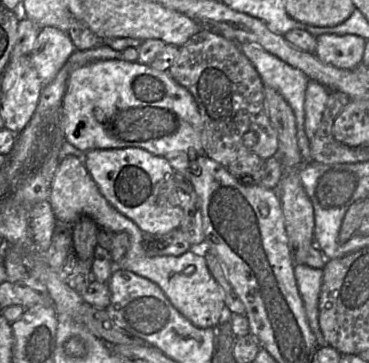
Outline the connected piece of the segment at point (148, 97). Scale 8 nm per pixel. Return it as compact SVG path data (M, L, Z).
M101 60L82 66L69 75L61 103L65 141L82 152L93 149L142 148L157 156L176 151L203 153L202 121L192 94L175 82L168 72L157 71L148 64L124 60Z

